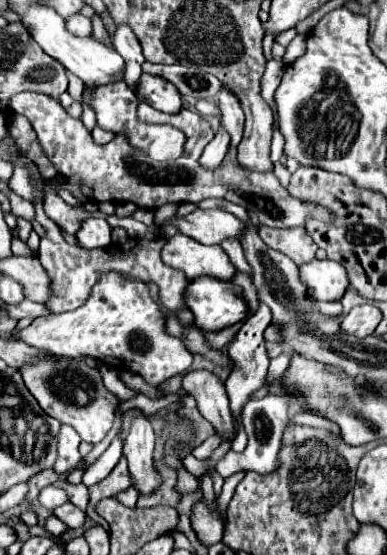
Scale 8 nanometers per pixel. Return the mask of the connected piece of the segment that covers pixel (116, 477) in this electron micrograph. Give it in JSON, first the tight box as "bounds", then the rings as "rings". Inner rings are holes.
{"bounds":[87,457,133,532],"rings":[[[121,457],[121,461],[119,461],[119,463],[117,463],[117,467],[109,473],[109,477],[105,477],[103,481],[99,481],[99,483],[95,483],[95,485],[91,485],[91,487],[89,487],[87,517],[89,517],[89,519],[93,519],[95,523],[103,525],[103,527],[105,527],[109,532],[110,528],[109,525],[107,525],[107,522],[95,513],[95,505],[97,505],[97,501],[99,501],[99,499],[103,499],[103,497],[113,497],[115,493],[125,491],[125,489],[129,489],[129,487],[133,487],[133,479],[131,479],[131,475],[129,475],[127,461]]]}

